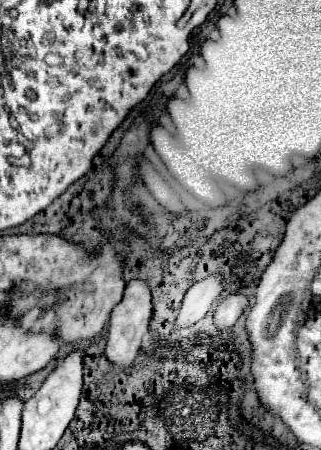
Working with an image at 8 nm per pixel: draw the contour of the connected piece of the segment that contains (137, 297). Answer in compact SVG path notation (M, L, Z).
M131 280L125 288L123 300L111 312L111 322L109 322L109 330L107 330L105 356L117 370L125 370L135 362L135 358L139 354L141 338L147 334L149 320L151 320L151 292L147 288L147 282Z

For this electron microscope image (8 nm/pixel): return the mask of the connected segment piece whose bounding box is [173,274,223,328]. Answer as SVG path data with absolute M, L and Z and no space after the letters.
M217 274L201 280L201 282L195 282L183 302L181 302L181 308L177 310L177 318L175 318L175 328L191 328L195 322L199 322L213 306L217 294L223 290L223 282Z

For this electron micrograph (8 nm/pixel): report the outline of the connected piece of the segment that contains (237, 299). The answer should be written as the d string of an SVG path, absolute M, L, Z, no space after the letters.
M233 294L233 296L227 296L225 300L221 300L215 308L215 314L213 314L213 324L219 332L223 332L225 328L233 326L237 322L237 318L241 316L243 308L245 308L245 298L239 296L239 294Z

